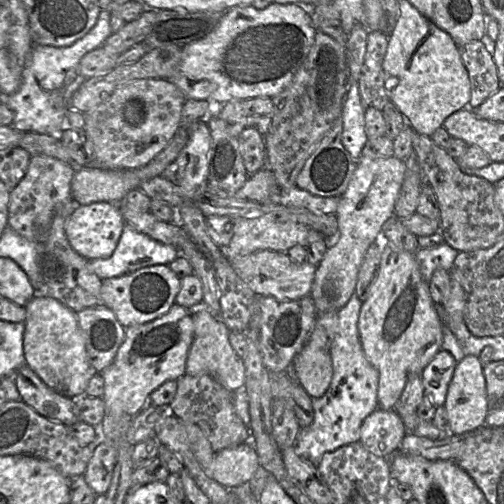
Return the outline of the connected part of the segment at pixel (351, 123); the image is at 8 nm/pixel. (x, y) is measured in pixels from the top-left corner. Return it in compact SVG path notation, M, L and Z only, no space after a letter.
M354 81L346 95L341 115L343 120L342 143L354 160L361 159L362 150L368 141L365 110L358 81Z

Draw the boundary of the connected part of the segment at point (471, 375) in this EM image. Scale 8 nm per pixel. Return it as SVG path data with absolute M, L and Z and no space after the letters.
M467 355L457 363L448 386L444 408L447 413L447 429L450 434L462 435L485 425L489 404L483 367L477 356Z

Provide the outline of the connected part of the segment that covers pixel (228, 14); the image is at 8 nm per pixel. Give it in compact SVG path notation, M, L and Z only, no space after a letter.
M272 3L265 9L257 9L252 4L247 6L234 6L225 11L216 27L205 37L191 42L181 48L181 60L169 80L175 84L186 96L187 99L206 100L214 105L225 104L232 100L245 101L251 98L274 98L282 93L292 82L294 75L307 58L315 41L316 29L311 21L310 13L304 7L296 4L277 4Z

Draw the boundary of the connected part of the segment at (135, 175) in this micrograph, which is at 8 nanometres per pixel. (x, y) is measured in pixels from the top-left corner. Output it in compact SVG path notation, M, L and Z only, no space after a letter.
M181 124L168 146L143 167L132 170L110 170L101 169L98 168L98 166L86 166L76 170L71 183L72 197L79 205L89 205L97 202L122 203L126 195L130 191L138 189L143 182L163 176L167 171L173 168L180 151L189 140L192 125L193 124Z

